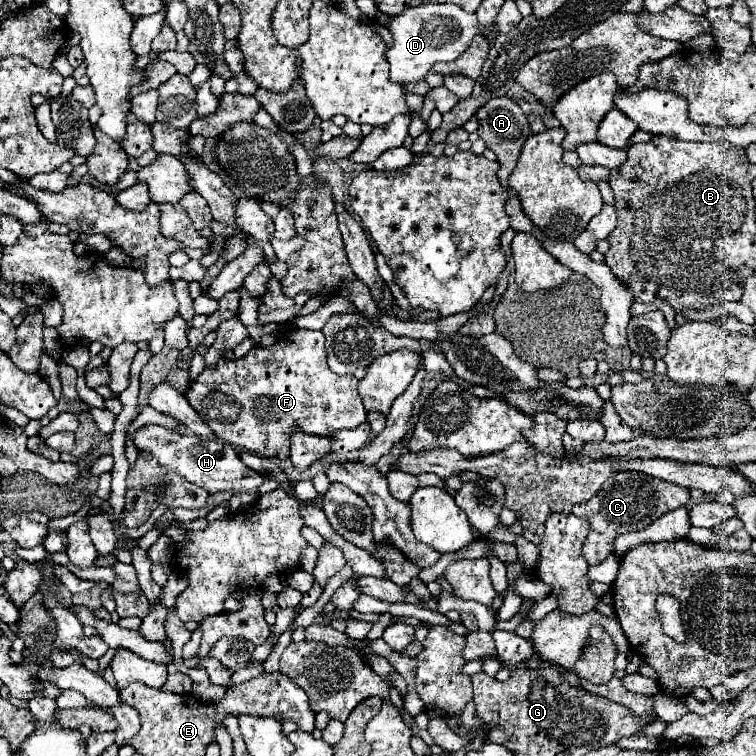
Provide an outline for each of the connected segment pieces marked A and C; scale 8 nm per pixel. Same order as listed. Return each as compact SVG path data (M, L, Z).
M498 97L498 99L490 99L484 107L480 107L476 117L478 117L478 123L480 123L478 135L486 143L486 147L492 149L498 155L498 163L500 163L500 175L498 177L500 177L502 185L508 187L508 183L506 183L508 175L516 167L516 161L518 161L518 155L520 155L524 141L530 137L530 127L528 127L526 115L518 105L514 105L506 97Z
M616 473L610 481L606 481L600 487L600 491L590 501L572 507L572 513L576 517L582 517L590 523L590 533L582 543L582 557L590 565L598 565L600 561L606 559L606 555L612 553L612 543L618 535L646 529L660 515L674 511L686 505L688 501L690 501L688 489L678 487L674 483L660 481L648 475L638 475L638 473Z

